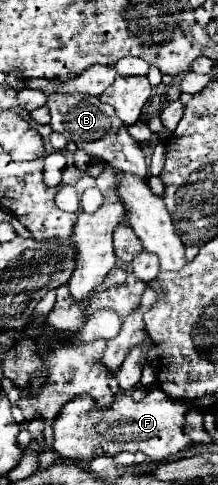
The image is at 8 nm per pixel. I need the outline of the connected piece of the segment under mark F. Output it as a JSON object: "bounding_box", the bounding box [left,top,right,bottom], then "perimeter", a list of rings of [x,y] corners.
{"bounding_box":[52,388,192,464],"perimeter":[[[152,388],[140,402],[134,402],[128,394],[116,394],[110,406],[100,406],[94,398],[80,396],[66,402],[52,422],[52,448],[62,458],[78,464],[88,464],[96,456],[96,450],[102,450],[106,456],[116,456],[118,452],[144,452],[156,464],[166,462],[172,454],[178,454],[192,444],[182,430],[186,412],[186,402],[178,402],[158,388]]]}

